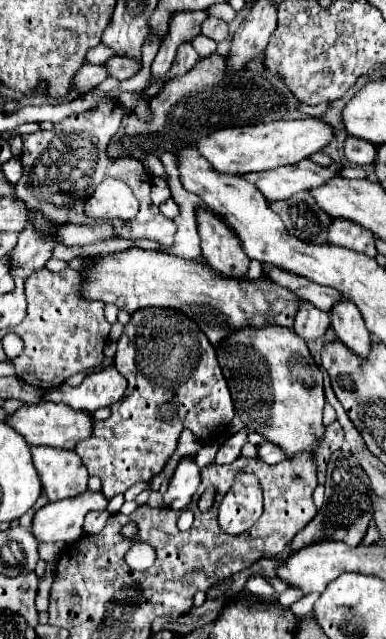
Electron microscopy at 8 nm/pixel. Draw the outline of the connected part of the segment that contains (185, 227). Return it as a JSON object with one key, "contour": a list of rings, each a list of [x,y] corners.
{"contour":[[[166,153],[162,157],[162,163],[164,163],[166,173],[170,175],[168,185],[170,185],[170,191],[172,191],[172,199],[180,207],[180,215],[174,219],[174,223],[178,227],[176,237],[174,237],[174,245],[165,248],[156,241],[139,239],[134,241],[134,246],[145,250],[178,255],[178,257],[184,257],[184,259],[198,259],[200,257],[200,237],[198,237],[198,231],[196,231],[196,211],[194,209],[198,205],[204,207],[204,203],[198,199],[198,195],[192,195],[192,193],[188,193],[182,187],[178,171],[176,171],[176,159],[174,159],[174,155]]]}

